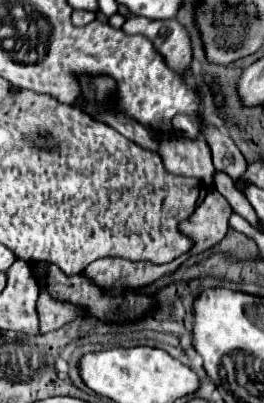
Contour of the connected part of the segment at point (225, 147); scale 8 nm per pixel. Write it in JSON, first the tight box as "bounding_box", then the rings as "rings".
{"bounding_box":[204,124,248,182],"rings":[[[208,124],[208,128],[204,128],[204,140],[212,148],[212,158],[214,158],[216,170],[226,172],[232,180],[238,182],[244,176],[244,172],[248,170],[248,162],[242,156],[242,152],[238,150],[238,146],[234,144],[234,140],[228,134],[222,134],[212,124]]]}

